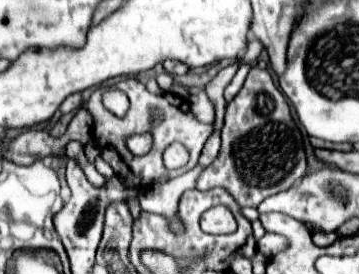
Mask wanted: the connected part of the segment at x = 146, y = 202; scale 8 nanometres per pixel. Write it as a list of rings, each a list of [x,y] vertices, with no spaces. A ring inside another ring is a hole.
[[[197,165],[195,169],[187,171],[185,175],[173,177],[163,185],[153,185],[153,187],[145,187],[139,193],[139,203],[141,203],[141,211],[147,213],[159,213],[165,217],[171,217],[171,225],[175,231],[181,231],[181,223],[177,221],[177,203],[179,197],[183,195],[183,191],[193,189],[195,187],[195,179],[201,173],[201,167]]]

